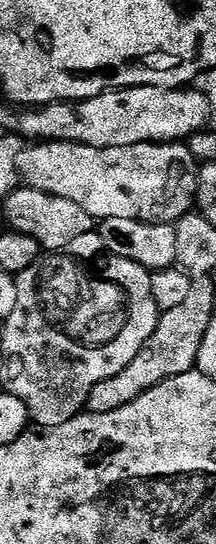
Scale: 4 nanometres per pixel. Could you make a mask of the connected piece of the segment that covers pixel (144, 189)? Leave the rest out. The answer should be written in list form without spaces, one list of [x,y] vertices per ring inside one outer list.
[[[38,141],[18,155],[16,171],[25,186],[35,187],[56,197],[76,201],[96,221],[112,217],[139,219],[145,223],[169,223],[183,219],[195,210],[198,198],[198,174],[200,163],[194,160],[185,142],[141,143],[127,147],[89,147],[83,143],[51,143]]]

